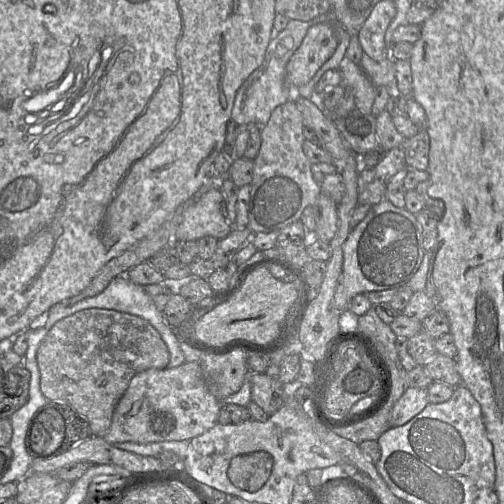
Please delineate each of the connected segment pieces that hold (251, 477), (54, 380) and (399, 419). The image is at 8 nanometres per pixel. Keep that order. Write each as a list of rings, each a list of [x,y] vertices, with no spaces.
[[[236,457],[231,460],[227,471],[228,478],[235,487],[244,492],[256,489],[257,484],[250,483],[250,481],[262,481],[262,479],[256,478],[265,478],[265,485],[270,483],[271,475],[274,474],[271,460],[262,463],[241,463],[235,459]]]
[[[88,308],[57,321],[41,341],[36,354],[40,389],[48,400],[70,405],[84,417],[92,435],[103,437],[109,430],[114,408],[132,377],[149,368],[166,368],[169,350],[159,332],[145,319],[111,309]]]
[[[407,387],[392,408],[389,427],[402,426],[429,404],[427,389]]]

